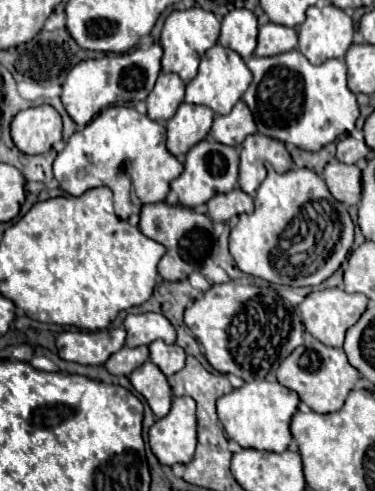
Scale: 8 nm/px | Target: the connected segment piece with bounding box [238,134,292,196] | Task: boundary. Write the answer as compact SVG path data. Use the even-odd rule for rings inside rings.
M252 134L252 138L246 138L240 144L240 188L246 194L254 194L256 188L266 178L266 162L272 164L272 168L282 174L290 170L292 158L282 142L276 142L274 138Z

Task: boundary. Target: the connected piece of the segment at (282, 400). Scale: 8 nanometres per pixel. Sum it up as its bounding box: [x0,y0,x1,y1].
[216,374,300,452]

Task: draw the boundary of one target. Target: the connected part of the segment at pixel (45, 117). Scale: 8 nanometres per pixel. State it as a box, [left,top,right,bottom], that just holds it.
[12,106,62,154]

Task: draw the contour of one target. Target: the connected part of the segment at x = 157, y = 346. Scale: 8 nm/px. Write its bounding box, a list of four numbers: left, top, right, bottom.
[150,340,186,376]

